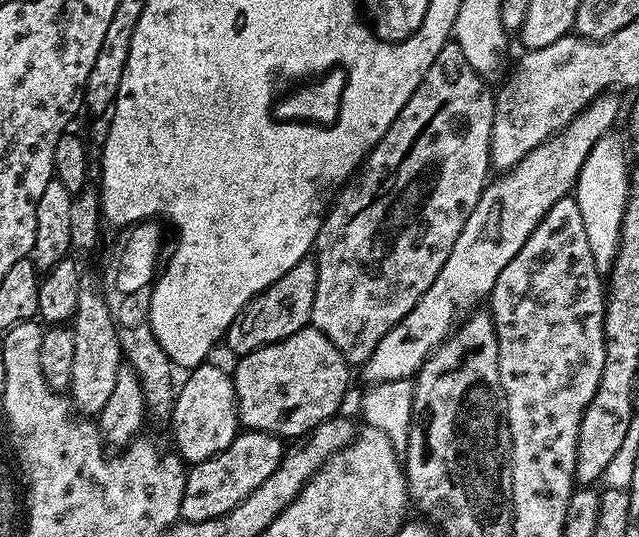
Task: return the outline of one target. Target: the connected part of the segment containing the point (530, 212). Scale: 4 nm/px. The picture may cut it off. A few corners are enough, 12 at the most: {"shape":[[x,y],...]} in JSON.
{"shape":[[616,91],[488,183],[360,370],[412,379],[614,129]]}

